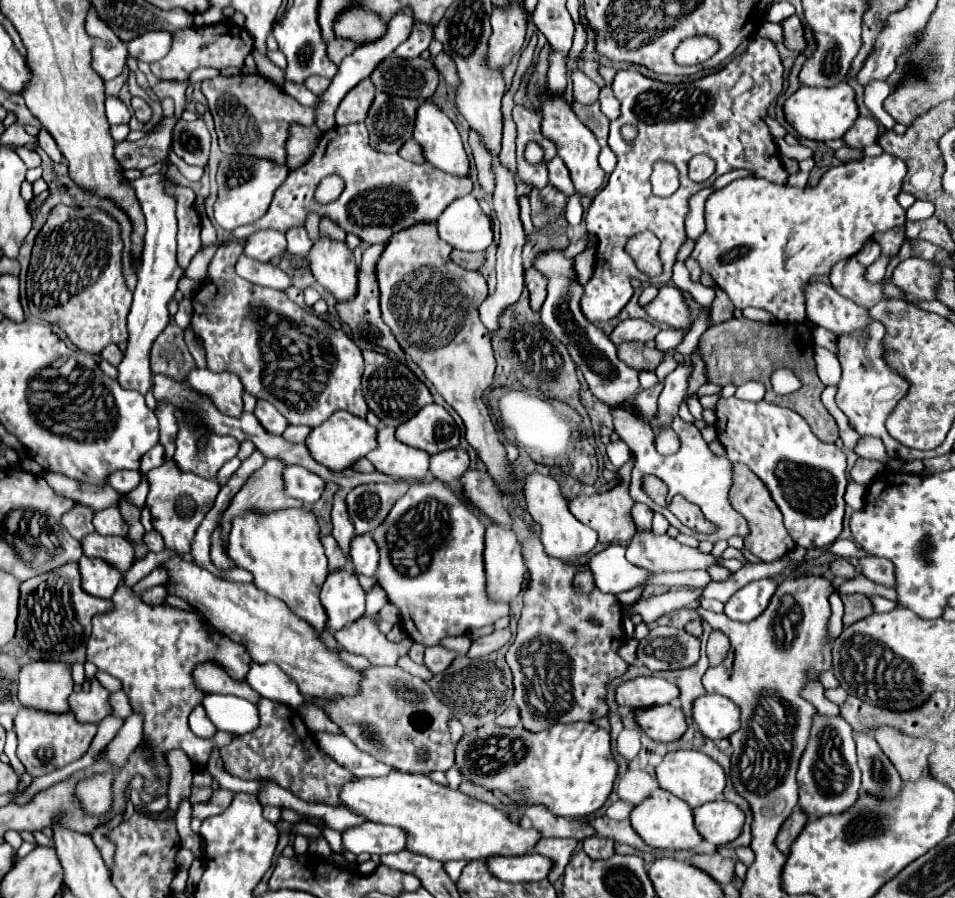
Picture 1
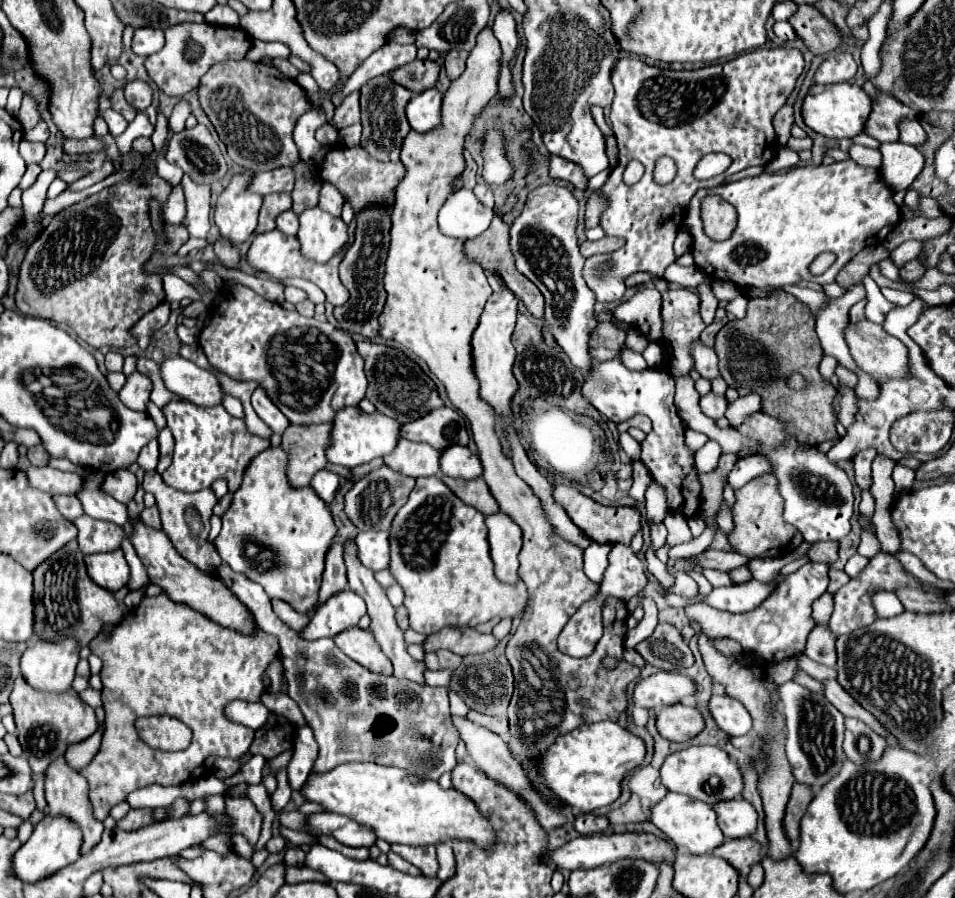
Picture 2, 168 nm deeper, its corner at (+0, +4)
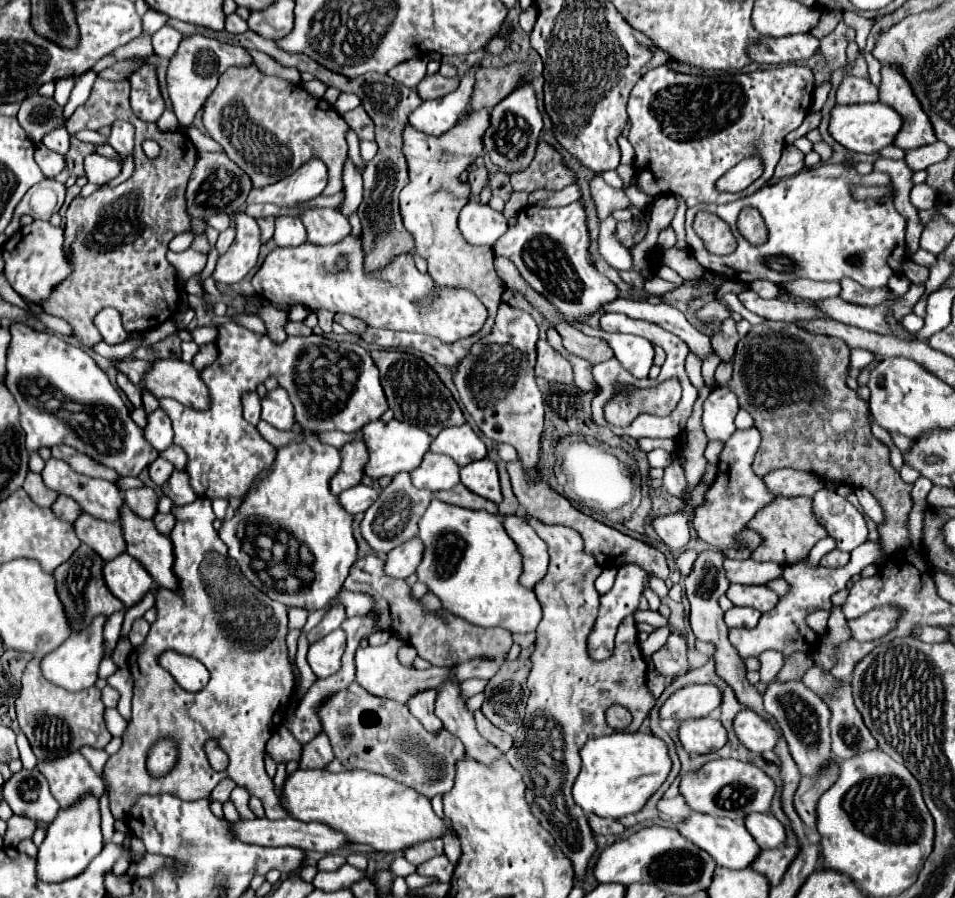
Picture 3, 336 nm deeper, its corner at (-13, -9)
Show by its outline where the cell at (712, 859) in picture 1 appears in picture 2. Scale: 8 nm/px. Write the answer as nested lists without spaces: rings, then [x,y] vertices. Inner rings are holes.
[[[744,837],[744,839],[728,839],[724,841],[724,845],[720,845],[720,849],[714,849],[712,853],[726,859],[732,867],[738,869],[742,877],[746,877],[750,873],[750,867],[754,863],[760,863],[762,847],[758,841]]]

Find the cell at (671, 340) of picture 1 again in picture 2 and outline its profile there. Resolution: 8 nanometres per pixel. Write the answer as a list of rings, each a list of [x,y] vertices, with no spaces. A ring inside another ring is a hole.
[[[648,343],[646,351],[644,351],[642,355],[644,359],[646,359],[648,367],[664,367],[666,361],[668,361],[666,349],[664,349],[664,345],[660,345],[660,343]]]

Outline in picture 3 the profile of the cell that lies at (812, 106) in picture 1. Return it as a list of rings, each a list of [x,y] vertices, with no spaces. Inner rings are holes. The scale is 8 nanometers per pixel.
[[[873,102],[873,104],[835,106],[833,112],[831,112],[829,132],[847,150],[863,152],[863,154],[877,154],[885,146],[893,144],[893,140],[899,134],[901,126],[903,126],[903,118],[897,110],[893,110],[891,106],[887,106],[883,102]]]

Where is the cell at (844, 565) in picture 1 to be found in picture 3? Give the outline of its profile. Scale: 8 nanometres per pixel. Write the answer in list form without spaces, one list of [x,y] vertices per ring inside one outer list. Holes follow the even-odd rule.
[[[831,550],[829,554],[825,554],[821,558],[821,566],[827,566],[827,568],[839,568],[839,566],[845,566],[849,562],[849,554],[847,552],[841,552],[841,550]]]

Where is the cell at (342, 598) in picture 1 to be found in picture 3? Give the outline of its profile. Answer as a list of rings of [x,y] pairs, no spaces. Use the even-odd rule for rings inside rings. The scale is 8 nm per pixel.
[[[333,630],[329,636],[309,646],[307,660],[317,678],[327,678],[341,668],[341,654],[345,650],[345,632]]]

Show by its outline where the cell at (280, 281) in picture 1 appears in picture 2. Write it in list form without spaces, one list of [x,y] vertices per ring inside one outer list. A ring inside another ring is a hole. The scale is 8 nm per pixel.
[[[224,239],[216,241],[216,243],[214,243],[214,253],[218,255],[220,263],[226,265],[228,269],[240,265],[240,251],[238,251],[238,247],[232,245],[230,241],[224,241]]]

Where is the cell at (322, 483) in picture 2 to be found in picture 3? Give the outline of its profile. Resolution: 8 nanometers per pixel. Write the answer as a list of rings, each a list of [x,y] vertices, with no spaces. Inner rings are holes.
[[[359,484],[359,486],[353,486],[345,492],[341,492],[339,500],[349,514],[359,514],[359,512],[365,512],[377,500],[377,494],[379,494],[379,490]]]

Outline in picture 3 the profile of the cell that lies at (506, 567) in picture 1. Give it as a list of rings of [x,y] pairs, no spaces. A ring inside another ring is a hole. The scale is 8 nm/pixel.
[[[519,514],[505,516],[503,524],[509,538],[517,544],[523,556],[521,584],[527,588],[533,588],[535,582],[539,582],[547,574],[547,566],[549,566],[547,544],[537,536],[537,532],[529,526],[529,522]]]

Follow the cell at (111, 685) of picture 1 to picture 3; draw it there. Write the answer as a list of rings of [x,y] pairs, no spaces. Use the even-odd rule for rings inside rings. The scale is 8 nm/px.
[[[115,708],[105,710],[105,722],[107,722],[107,728],[109,728],[111,736],[121,736],[127,728],[127,722],[121,718],[121,714]]]

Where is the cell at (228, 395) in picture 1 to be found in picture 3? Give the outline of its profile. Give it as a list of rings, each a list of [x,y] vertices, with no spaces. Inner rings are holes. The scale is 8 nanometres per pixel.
[[[155,360],[151,370],[145,372],[141,386],[155,398],[173,398],[195,410],[205,410],[209,406],[209,392],[199,372],[193,364],[183,360]]]

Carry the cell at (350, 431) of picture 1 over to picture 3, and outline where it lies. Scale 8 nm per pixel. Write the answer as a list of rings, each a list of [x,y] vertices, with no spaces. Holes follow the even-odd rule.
[[[375,420],[369,422],[367,426],[363,426],[361,430],[363,440],[369,448],[369,462],[365,466],[365,474],[373,476],[373,478],[381,478],[381,476],[395,476],[399,472],[411,472],[421,464],[421,458],[425,456],[425,452],[429,450],[433,438],[429,434],[425,434],[425,430],[421,430],[419,426],[413,426],[409,422],[401,422],[401,420],[391,420],[389,424],[383,420]]]

